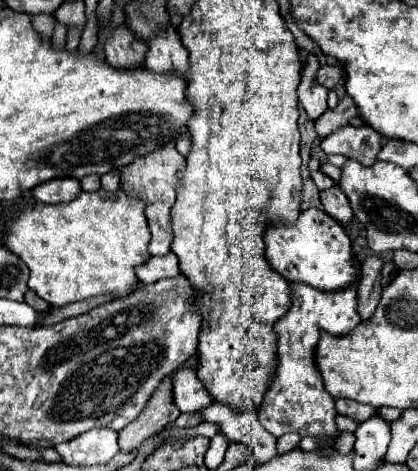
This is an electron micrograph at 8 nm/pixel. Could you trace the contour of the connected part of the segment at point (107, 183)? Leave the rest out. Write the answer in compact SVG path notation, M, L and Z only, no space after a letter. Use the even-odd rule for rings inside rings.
M111 171L111 173L101 177L101 187L105 191L115 191L115 189L119 189L119 185L121 185L119 183L119 171Z

